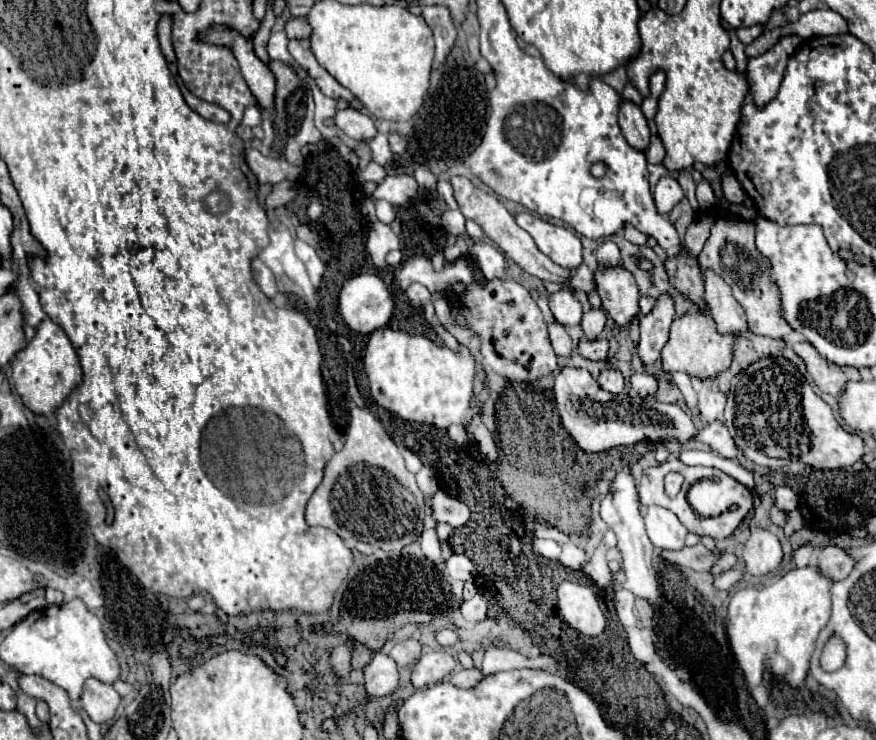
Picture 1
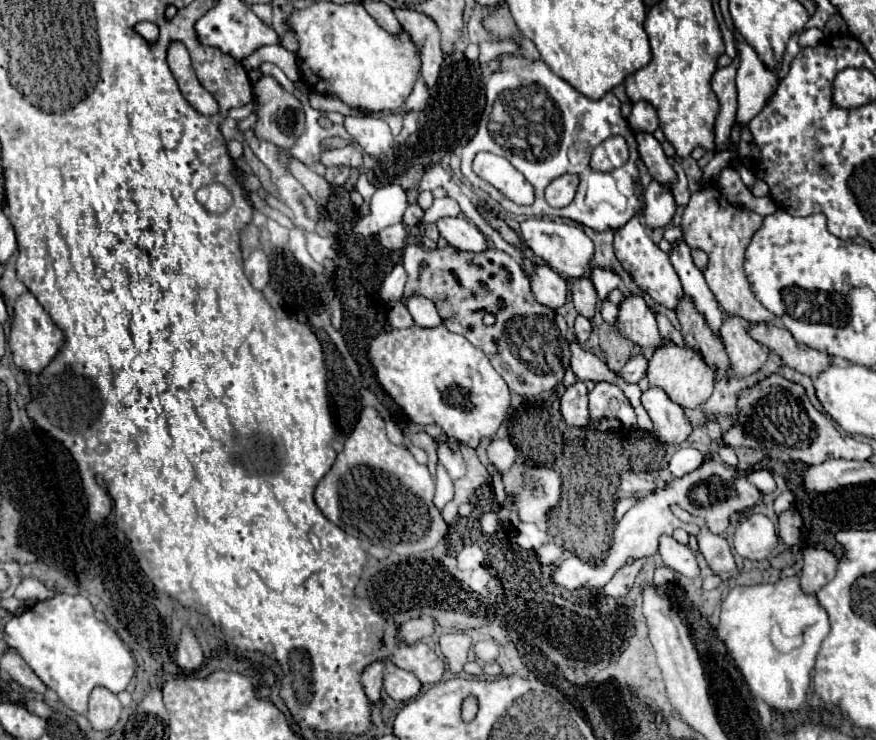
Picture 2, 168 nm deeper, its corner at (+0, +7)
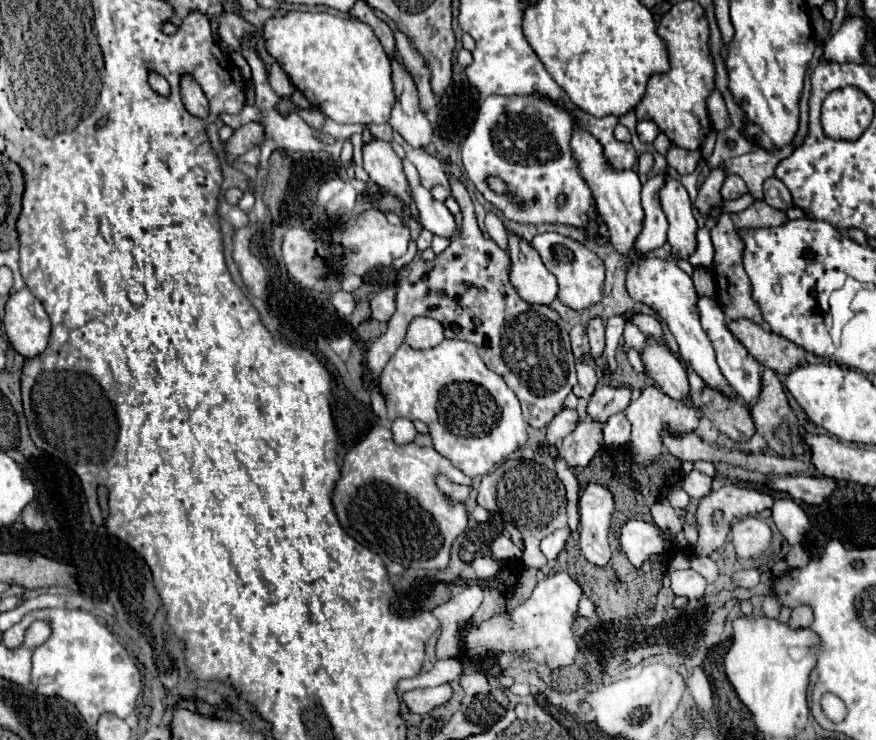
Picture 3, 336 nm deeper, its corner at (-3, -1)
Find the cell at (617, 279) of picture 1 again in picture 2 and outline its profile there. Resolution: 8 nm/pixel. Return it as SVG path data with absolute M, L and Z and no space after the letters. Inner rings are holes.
M629 294L619 304L617 314L617 330L645 350L655 350L661 346L663 338L659 336L655 316L651 308L639 294Z

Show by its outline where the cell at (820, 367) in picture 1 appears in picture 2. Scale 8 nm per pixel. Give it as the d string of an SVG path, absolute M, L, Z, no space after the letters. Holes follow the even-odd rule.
M755 324L749 334L763 346L775 350L789 368L795 368L797 372L811 378L817 378L825 368L829 368L829 364L833 364L827 352L813 350L793 340L793 334L787 328L779 328L773 324Z

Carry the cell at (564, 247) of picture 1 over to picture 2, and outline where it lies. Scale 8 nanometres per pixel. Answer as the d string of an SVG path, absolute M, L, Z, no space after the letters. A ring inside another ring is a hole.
M545 218L523 220L521 222L521 236L527 242L527 246L537 256L541 256L563 278L581 278L593 258L591 238L579 226L571 226L563 220L545 220Z

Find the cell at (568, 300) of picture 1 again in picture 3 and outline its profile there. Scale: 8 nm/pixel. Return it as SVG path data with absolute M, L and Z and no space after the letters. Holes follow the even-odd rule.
M508 232L508 256L512 260L510 268L510 280L518 292L518 296L528 304L550 304L558 294L558 282L556 278L544 268L540 254L516 232Z

